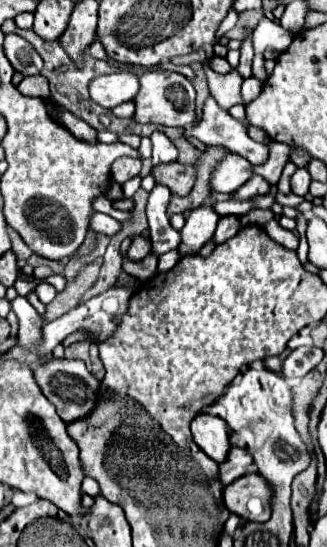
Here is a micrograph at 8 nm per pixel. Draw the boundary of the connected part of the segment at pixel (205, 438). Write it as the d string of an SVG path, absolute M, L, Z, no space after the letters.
M201 412L191 422L191 434L195 444L215 462L223 462L229 450L229 434L225 428L225 420L219 416Z

